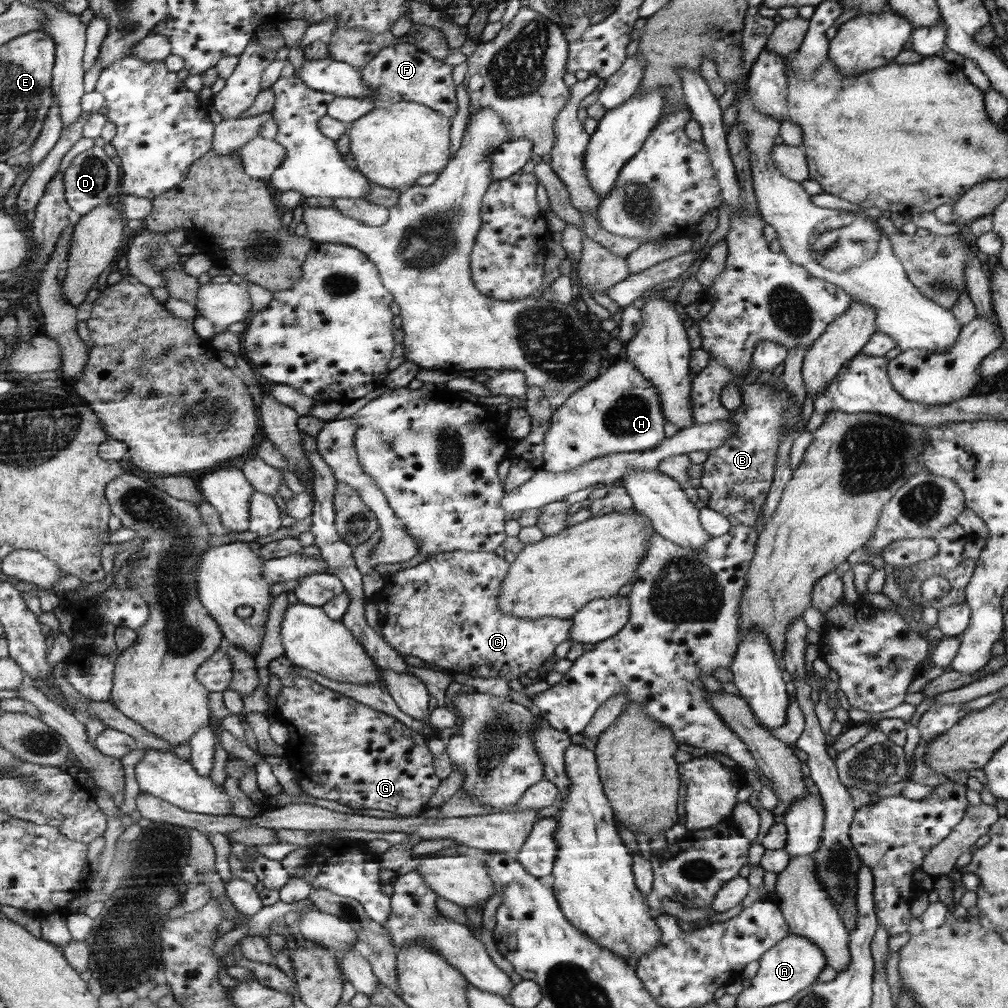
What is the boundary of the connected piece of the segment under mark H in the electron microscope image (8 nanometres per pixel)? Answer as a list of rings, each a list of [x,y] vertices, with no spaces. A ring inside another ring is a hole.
[[[619,357],[592,381],[587,382],[559,408],[553,411],[550,426],[544,435],[544,464],[548,472],[569,472],[577,466],[590,462],[599,456],[616,453],[645,451],[658,446],[664,440],[664,410],[659,390],[634,366],[632,361]]]

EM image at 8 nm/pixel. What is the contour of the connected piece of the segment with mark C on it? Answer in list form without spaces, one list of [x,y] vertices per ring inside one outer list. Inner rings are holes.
[[[453,550],[452,552],[442,552],[428,558],[422,563],[407,568],[396,573],[387,573],[384,576],[384,586],[378,592],[374,593],[369,599],[376,605],[378,615],[380,615],[379,634],[384,637],[384,641],[393,647],[402,657],[419,658],[426,663],[431,663],[440,667],[440,669],[452,671],[454,673],[468,674],[472,678],[502,678],[507,682],[511,680],[520,680],[522,674],[528,674],[530,670],[538,671],[542,663],[546,663],[548,658],[554,656],[554,648],[570,638],[570,629],[572,629],[572,619],[562,618],[538,618],[536,620],[514,618],[508,614],[502,614],[499,609],[499,601],[502,593],[503,580],[509,574],[509,561],[505,557],[500,557],[494,552],[466,552],[462,550]]]

